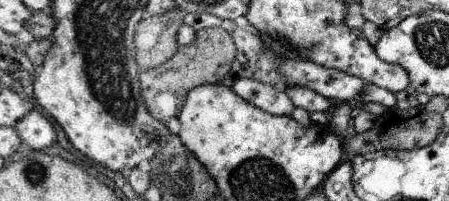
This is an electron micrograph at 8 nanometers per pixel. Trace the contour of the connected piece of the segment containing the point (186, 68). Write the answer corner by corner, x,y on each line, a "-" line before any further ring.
219,26
204,27
197,32
192,45
181,46
164,65
156,69
141,72
142,99
158,121
167,124
172,117
181,115
189,93
206,84
231,83
232,63
236,55
236,46
227,31

